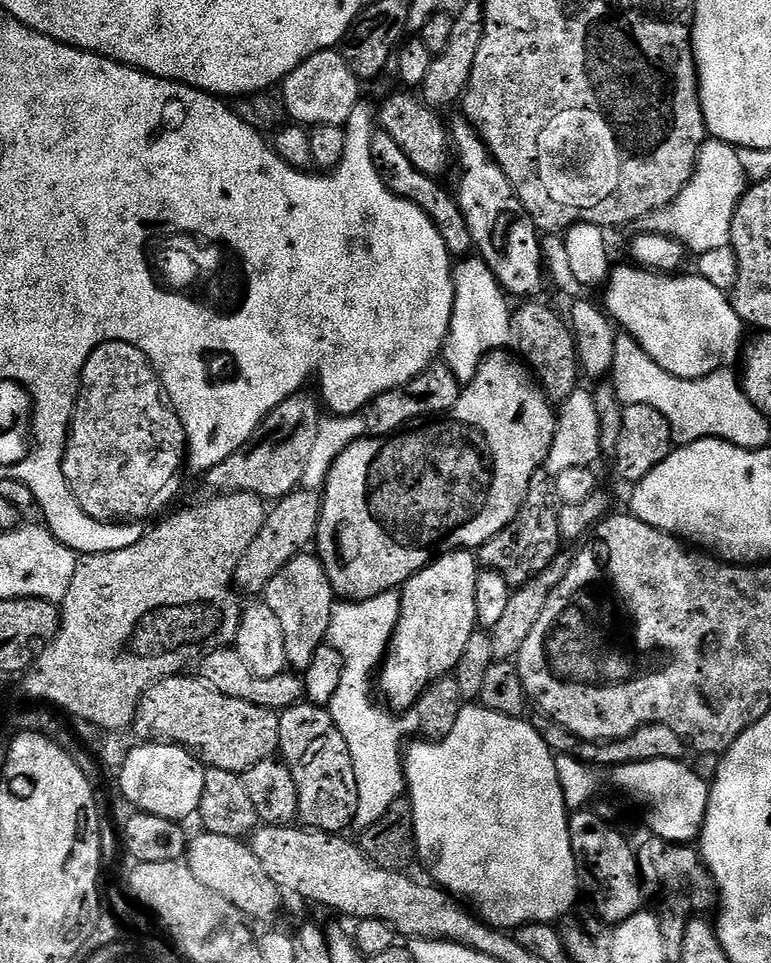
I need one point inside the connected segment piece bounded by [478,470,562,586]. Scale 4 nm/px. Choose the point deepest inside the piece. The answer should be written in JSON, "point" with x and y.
{"point":[530,543]}

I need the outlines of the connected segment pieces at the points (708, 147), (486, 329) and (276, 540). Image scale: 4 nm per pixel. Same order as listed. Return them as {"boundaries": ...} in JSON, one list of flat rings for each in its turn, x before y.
{"boundaries":[[[705,139,690,182,682,190,682,194,674,198,674,202,647,217,647,231,677,240,692,254,729,247,732,242,734,214,745,191,746,177,738,162,736,148,725,140]],[[461,259,452,269,452,285,454,310,448,339,442,349,442,360,463,386,472,381,474,374,478,374,478,366,489,352,503,349,509,343,512,312,508,308,509,297,482,259]],[[301,487,299,490,289,492,287,496,277,499,267,509,262,522,262,530,258,530,258,538,254,538,254,542,250,542,242,562,238,562,234,584,241,593,247,594,249,592,252,598,259,597,268,589,272,579,291,560,301,555,307,549,304,548,307,544,309,547,315,541,320,521,321,499,319,491]]]}

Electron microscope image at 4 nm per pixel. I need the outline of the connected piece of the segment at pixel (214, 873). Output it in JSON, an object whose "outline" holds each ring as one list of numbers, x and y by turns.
{"outline":[[201,831,199,835,193,835,189,839,186,853,186,863,188,869,194,874,194,878,198,878,198,882,202,882,202,886,214,890,214,894,222,894,222,898,226,898,226,902,238,906,238,910,253,921,270,919,280,908,282,890,270,878,270,874,266,874,266,869,262,866,262,862,258,862,251,847,243,839,226,838,222,834]]}

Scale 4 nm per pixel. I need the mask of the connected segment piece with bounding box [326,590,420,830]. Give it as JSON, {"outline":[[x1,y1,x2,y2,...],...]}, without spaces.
{"outline":[[393,590,390,592,383,592,382,594,378,594,374,598,370,598,369,600,344,600,343,602,336,602,332,605,332,617,330,618,330,626,328,627,328,634,326,637,327,643,330,643,336,647,336,649,342,654,342,662,344,663,344,669,342,670,342,683,338,686,338,691,335,692,334,698,332,701,328,703,328,711,332,713,332,717,334,718,334,722,338,726,338,730,342,734,342,738,346,738,346,746,350,746,350,758,354,762,354,778,358,782,358,810,356,811,356,819,354,821,355,827,359,827,360,830,365,830,371,827,372,824,378,822,380,818,388,810,390,810,390,806,394,801,401,799,405,795,406,792,406,781,404,778,404,753,406,751,406,741,409,738,407,736,417,735,420,732,420,723,418,722,418,718,414,714,404,714,404,716,399,720,396,715,393,714,387,707,379,708,376,705,376,700,372,697,372,684,374,688,374,681,378,676,378,669,383,665,384,658,388,654,388,643,392,640,392,635,394,634,394,630,396,629,396,623,398,622,398,618,400,617,400,592]]}

